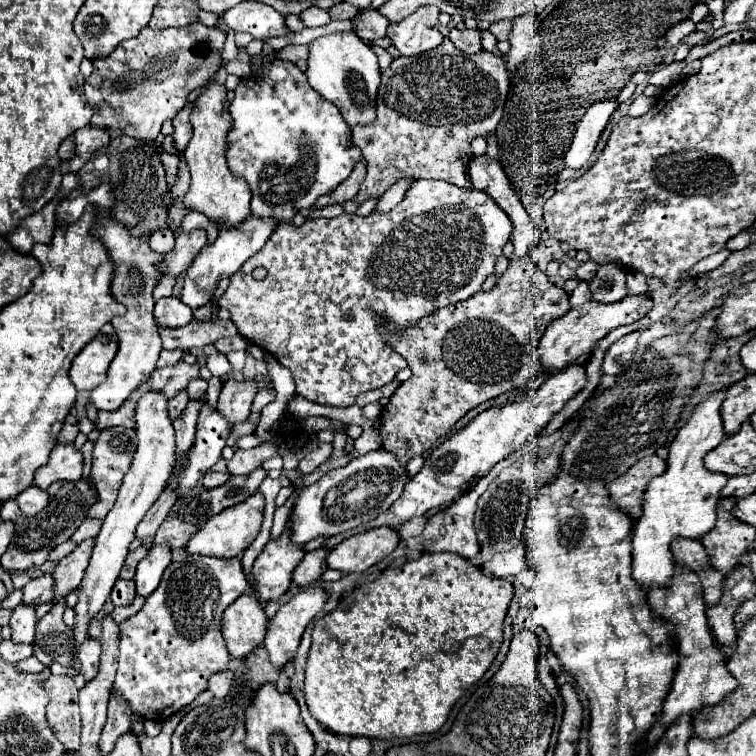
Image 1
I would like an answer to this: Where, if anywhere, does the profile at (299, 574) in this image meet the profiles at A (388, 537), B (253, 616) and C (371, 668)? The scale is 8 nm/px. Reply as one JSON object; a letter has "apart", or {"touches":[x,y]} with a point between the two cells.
{"A":{"touches":[325,559]},"B":"apart","C":"apart"}

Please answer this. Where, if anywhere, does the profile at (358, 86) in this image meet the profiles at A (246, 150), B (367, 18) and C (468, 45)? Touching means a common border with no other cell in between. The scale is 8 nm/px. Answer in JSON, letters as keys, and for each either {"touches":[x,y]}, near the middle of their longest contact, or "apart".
{"A":{"touches":[326,99]},"B":{"touches":[359,36]},"C":"apart"}

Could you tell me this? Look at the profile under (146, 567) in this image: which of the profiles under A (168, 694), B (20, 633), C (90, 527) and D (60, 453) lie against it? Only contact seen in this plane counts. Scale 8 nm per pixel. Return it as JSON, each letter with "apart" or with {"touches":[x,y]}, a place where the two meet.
{"A":{"touches":[160,580]},"B":"apart","C":"apart","D":"apart"}

